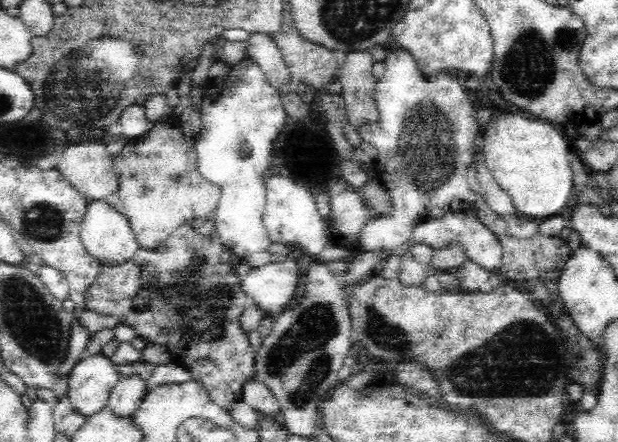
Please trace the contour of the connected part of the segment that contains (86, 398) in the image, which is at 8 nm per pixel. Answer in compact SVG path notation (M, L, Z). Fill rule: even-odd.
M102 352L92 354L70 370L66 396L84 418L90 418L106 410L108 394L120 380L122 374L118 374L118 366L112 358L106 358Z

